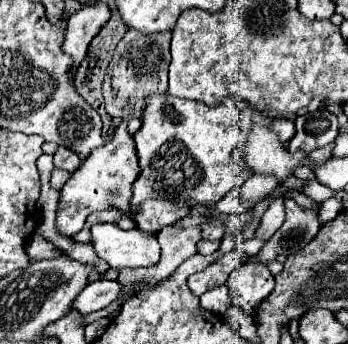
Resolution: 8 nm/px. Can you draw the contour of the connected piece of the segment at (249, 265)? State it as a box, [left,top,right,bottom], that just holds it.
[229,262,275,322]

